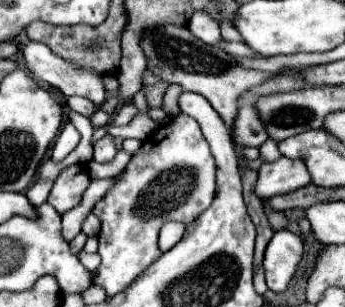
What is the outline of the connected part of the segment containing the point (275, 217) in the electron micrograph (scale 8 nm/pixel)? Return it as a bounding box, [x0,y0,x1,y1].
[265,208,287,230]

